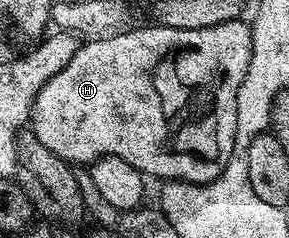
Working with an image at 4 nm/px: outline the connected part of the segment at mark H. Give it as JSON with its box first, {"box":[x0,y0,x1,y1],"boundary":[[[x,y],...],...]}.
{"box":[29,19,254,183],"boundary":[[[242,19],[224,21],[220,25],[208,25],[204,29],[172,29],[161,25],[154,27],[135,26],[122,35],[102,40],[83,42],[77,53],[67,63],[61,64],[46,80],[40,93],[34,99],[34,107],[30,111],[29,130],[47,149],[52,149],[56,157],[60,157],[71,165],[91,165],[102,156],[111,155],[134,166],[142,176],[157,181],[177,181],[180,183],[210,183],[228,165],[228,157],[232,157],[232,149],[236,141],[236,97],[240,93],[240,85],[250,68],[254,56],[254,33],[249,22]]]}

